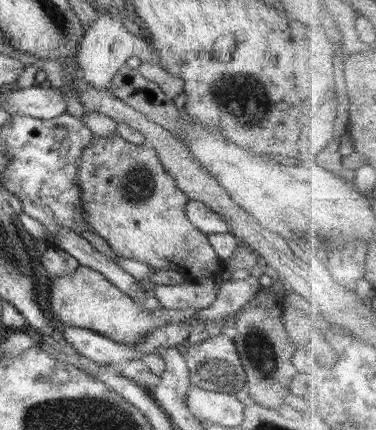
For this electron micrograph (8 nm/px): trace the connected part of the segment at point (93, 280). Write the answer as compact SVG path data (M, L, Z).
M80 265L72 274L64 274L61 278L50 282L50 308L48 313L52 321L60 327L77 326L95 330L106 338L112 338L120 344L137 344L142 342L154 328L172 322L188 321L198 312L196 308L174 310L158 308L154 313L138 305L132 298L123 294L101 272Z

